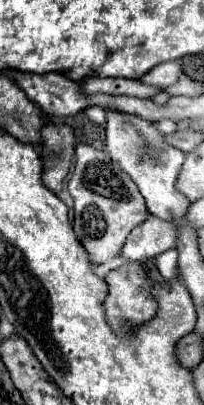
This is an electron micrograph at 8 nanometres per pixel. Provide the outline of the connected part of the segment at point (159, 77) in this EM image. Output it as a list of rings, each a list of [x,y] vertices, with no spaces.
[[[170,61],[170,63],[162,63],[162,65],[154,67],[150,73],[146,73],[146,77],[142,77],[142,81],[146,81],[148,85],[154,85],[158,89],[166,89],[166,87],[174,85],[182,73],[184,73],[182,63]]]

